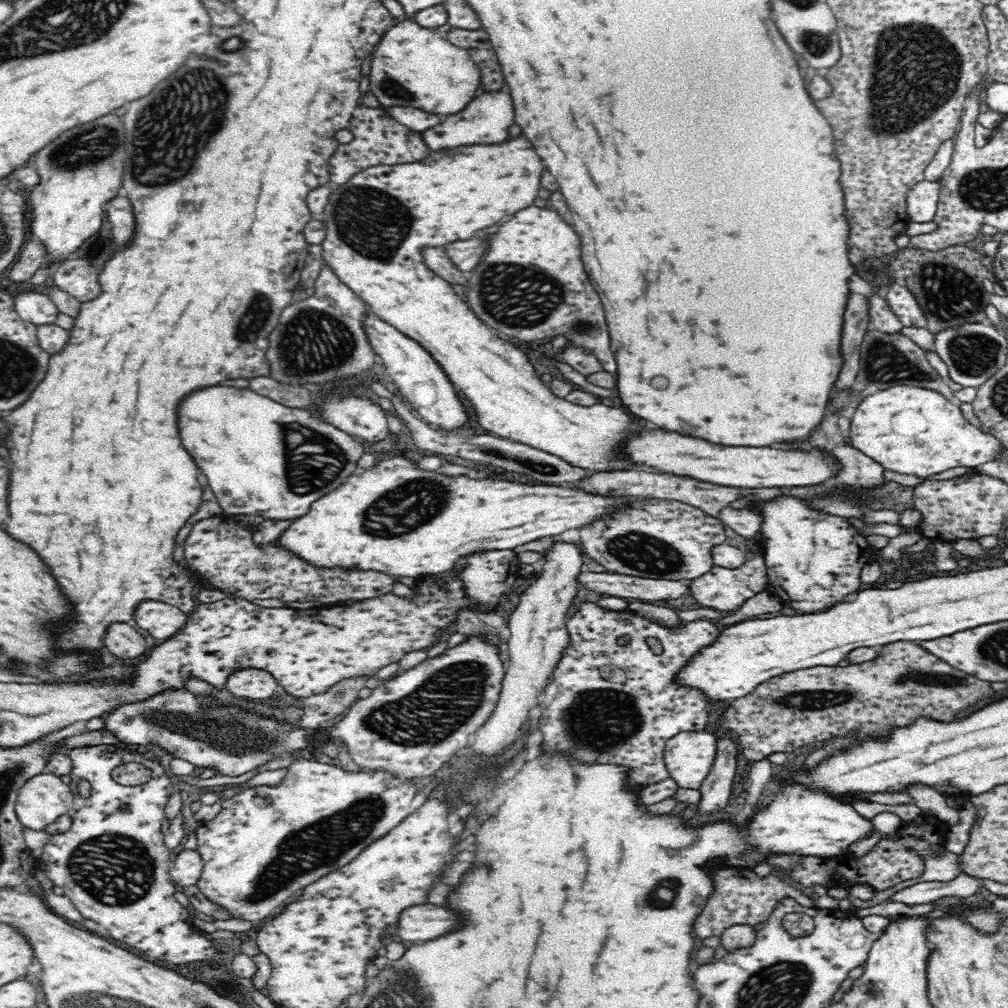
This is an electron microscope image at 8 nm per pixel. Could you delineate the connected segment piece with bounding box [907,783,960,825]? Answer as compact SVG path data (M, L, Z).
M912 783L907 788L907 793L914 798L916 806L920 807L926 815L936 817L949 825L958 824L960 811L946 806L944 796L936 792L932 786L924 783Z

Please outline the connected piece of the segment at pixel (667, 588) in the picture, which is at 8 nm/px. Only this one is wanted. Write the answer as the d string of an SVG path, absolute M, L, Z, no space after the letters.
M582 570L578 574L578 584L588 592L596 591L610 598L638 599L646 603L653 600L676 600L682 594L690 592L689 580L661 581L610 571L594 573Z

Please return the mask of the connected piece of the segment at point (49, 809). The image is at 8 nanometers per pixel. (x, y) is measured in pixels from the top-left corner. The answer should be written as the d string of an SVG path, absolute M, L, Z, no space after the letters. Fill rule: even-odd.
M44 772L28 778L20 788L15 812L26 828L44 831L72 808L73 794L69 784L55 774Z

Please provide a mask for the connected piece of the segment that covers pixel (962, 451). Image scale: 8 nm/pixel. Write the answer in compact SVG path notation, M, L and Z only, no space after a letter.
M892 386L864 397L851 418L849 437L854 448L873 458L886 470L923 479L958 466L974 469L986 462L998 460L1003 451L1000 441L993 434L972 426L964 418L958 404L952 404L939 392L917 386Z

